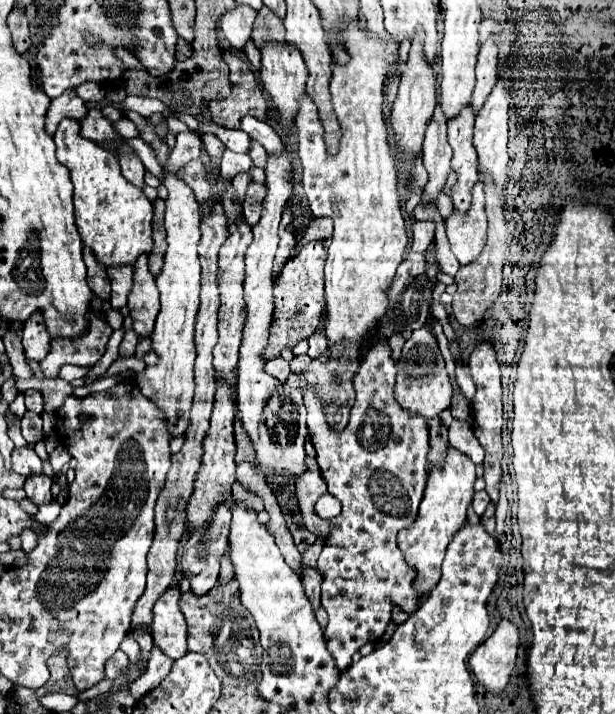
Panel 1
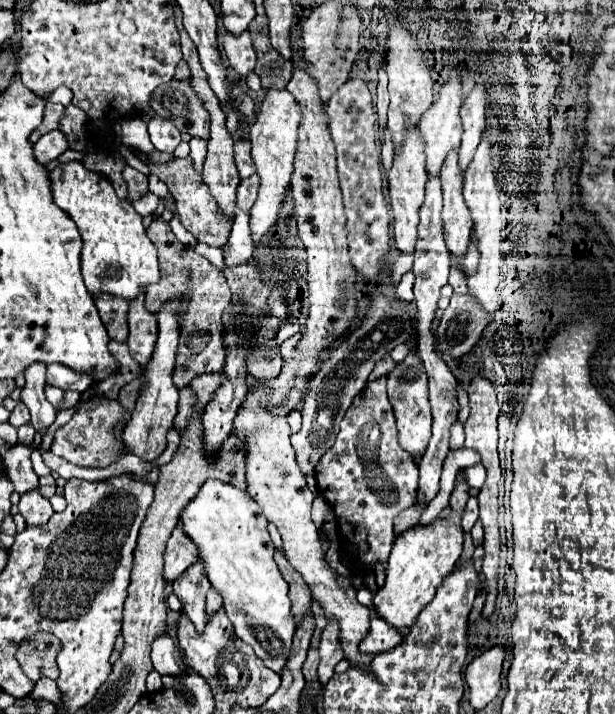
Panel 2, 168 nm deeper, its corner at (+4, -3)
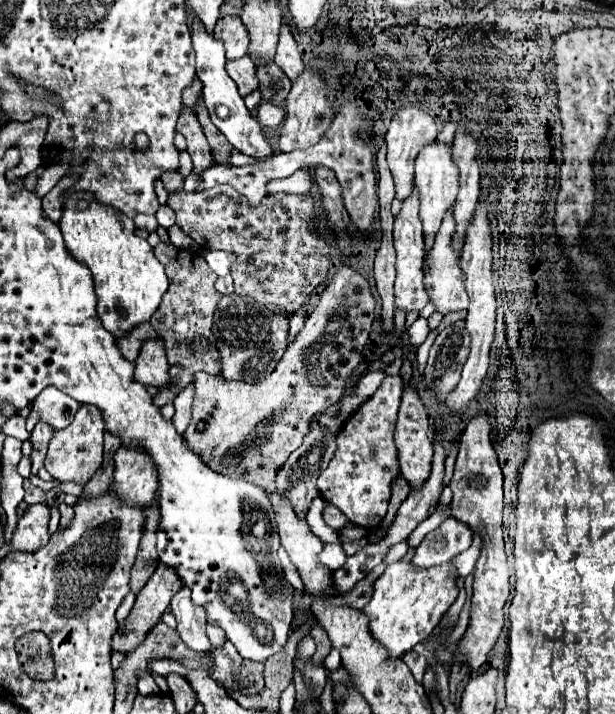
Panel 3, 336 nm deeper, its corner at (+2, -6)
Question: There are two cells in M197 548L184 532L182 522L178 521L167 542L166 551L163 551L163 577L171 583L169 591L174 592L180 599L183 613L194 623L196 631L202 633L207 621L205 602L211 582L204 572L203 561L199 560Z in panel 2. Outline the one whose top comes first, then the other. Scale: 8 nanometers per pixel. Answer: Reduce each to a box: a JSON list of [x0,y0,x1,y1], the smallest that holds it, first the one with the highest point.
[[163,521,199,583],[169,559,211,633]]

